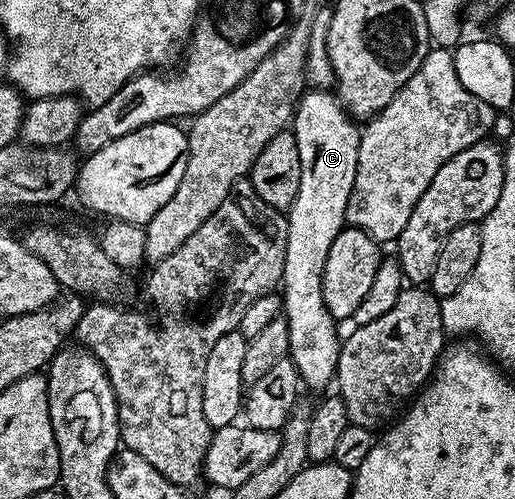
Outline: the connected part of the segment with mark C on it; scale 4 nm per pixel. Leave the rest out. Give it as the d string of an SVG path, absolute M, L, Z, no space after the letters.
M309 91L298 100L293 114L291 131L299 147L299 195L287 211L285 235L285 266L283 267L283 316L289 325L289 357L295 363L302 382L313 389L330 388L337 372L338 322L333 320L323 303L323 267L327 263L327 251L335 243L335 235L346 228L345 212L347 199L351 199L351 187L355 187L355 171L359 163L359 143L361 129L358 122L345 111L344 105L332 92Z

